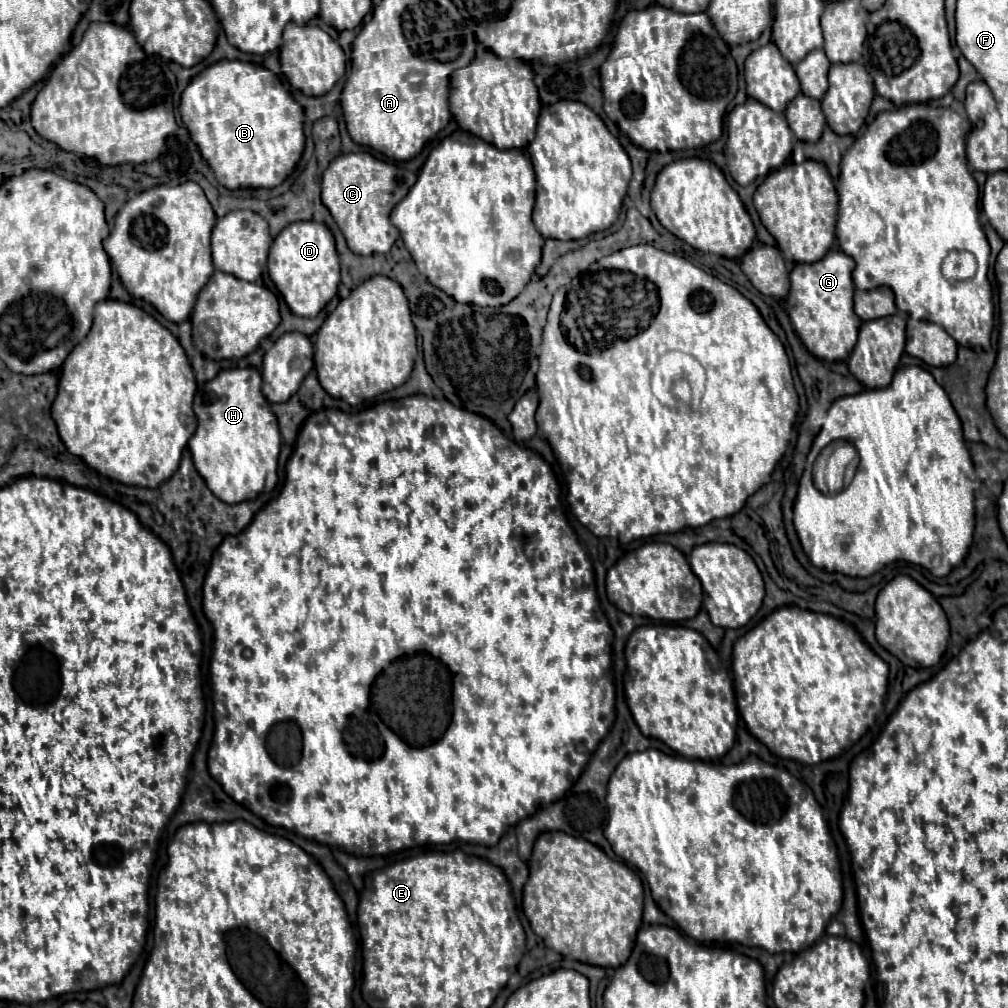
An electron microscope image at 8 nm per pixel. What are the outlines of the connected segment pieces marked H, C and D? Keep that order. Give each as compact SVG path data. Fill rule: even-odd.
M230 369L206 383L194 399L198 427L188 441L188 449L196 471L200 471L202 479L212 487L212 493L224 499L224 503L256 499L256 495L270 493L278 483L276 469L282 439L260 385L262 377L256 369ZM206 401L212 403L206 405Z
M370 153L338 155L322 175L322 203L328 207L332 219L340 227L348 247L358 255L388 253L394 241L400 237L398 229L390 223L390 211L416 183L416 175L406 169L398 169L386 161L372 157Z
M300 221L282 229L270 247L268 275L294 315L314 319L336 295L340 283L340 261L328 227L316 221Z

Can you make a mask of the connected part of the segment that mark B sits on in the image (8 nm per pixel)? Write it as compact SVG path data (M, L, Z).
M218 61L192 79L180 97L180 113L200 155L226 189L274 189L296 167L304 151L304 111L292 99L280 77L262 65L242 61Z

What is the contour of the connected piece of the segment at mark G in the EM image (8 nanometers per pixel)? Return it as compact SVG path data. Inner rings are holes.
M828 251L824 259L816 263L800 263L790 273L790 295L786 299L792 325L806 345L808 353L824 361L844 361L852 353L862 325L854 313L854 261L842 251Z

